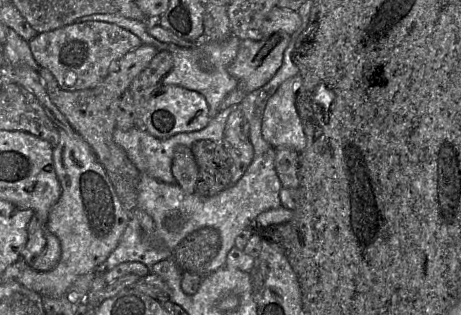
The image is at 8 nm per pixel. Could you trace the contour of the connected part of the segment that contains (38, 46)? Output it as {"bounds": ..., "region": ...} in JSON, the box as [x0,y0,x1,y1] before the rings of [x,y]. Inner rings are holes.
{"bounds":[29,21,141,91],"region":[[[100,21],[73,23],[38,33],[29,41],[30,50],[38,66],[48,69],[58,86],[67,91],[94,89],[106,78],[119,59],[141,45],[140,38],[132,32]]]}

